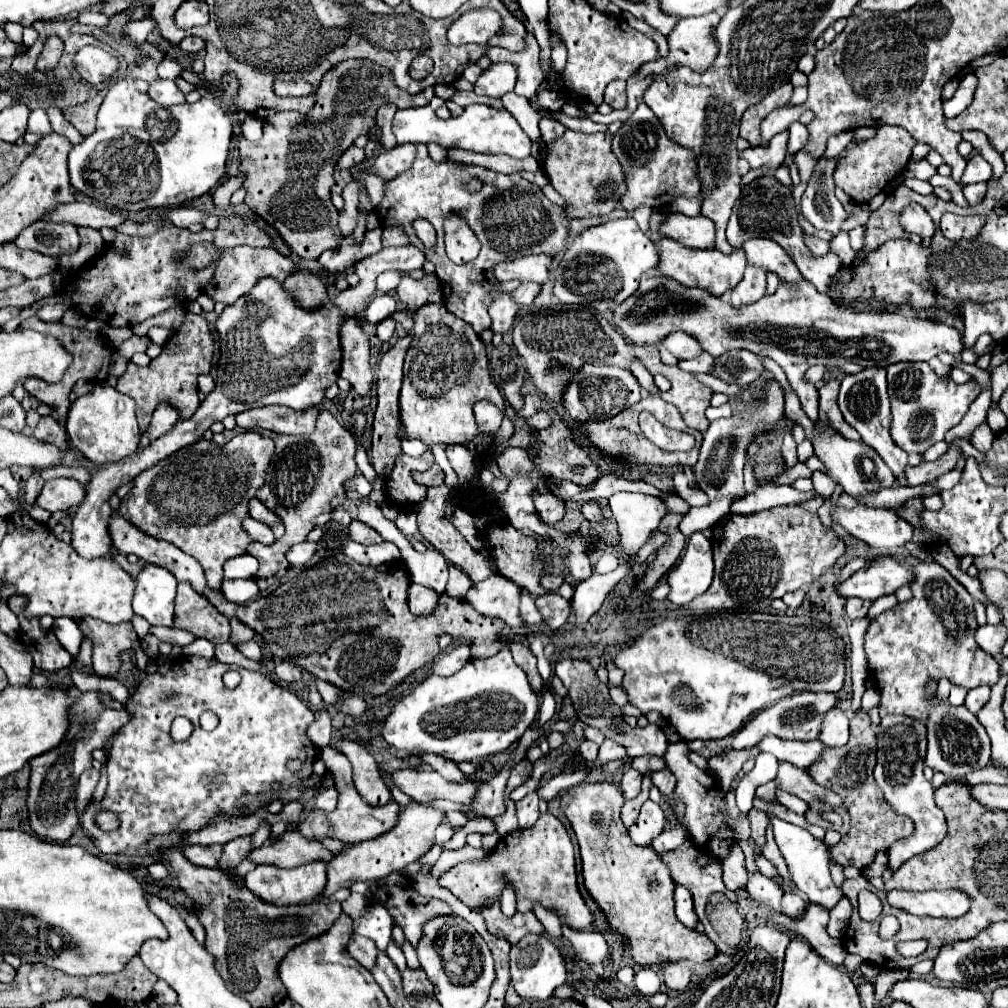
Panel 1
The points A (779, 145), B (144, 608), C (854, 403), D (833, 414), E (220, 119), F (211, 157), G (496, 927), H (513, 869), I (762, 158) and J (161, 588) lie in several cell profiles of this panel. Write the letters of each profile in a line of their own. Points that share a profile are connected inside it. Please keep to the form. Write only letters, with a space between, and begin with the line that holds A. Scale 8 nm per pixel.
A I
B J
C
D
E F
G
H

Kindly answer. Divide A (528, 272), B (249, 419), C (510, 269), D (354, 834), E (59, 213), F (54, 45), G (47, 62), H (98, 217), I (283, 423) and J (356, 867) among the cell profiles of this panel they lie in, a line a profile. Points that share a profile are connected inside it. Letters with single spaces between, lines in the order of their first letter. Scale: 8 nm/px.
A C
B I
D
E H
F G
J

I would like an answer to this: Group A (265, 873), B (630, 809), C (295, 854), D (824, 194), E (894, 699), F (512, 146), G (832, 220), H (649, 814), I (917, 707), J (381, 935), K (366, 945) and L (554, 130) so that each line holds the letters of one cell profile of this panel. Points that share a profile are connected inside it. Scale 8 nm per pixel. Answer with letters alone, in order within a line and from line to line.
A
B
C
D G
E I
F
H
J
K
L

